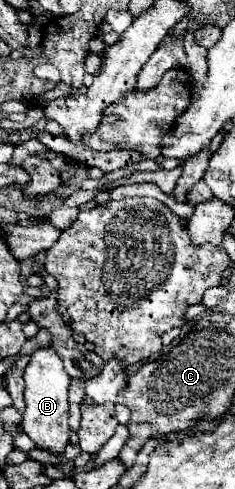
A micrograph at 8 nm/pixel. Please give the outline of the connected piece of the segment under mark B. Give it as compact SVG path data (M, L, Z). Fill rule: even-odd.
M52 346L38 348L36 352L30 354L30 362L24 368L24 382L26 382L26 390L24 390L26 410L22 420L24 432L36 442L38 448L44 448L52 454L62 454L70 438L70 426L68 426L70 378L64 372L60 356L56 354L56 350L52 350Z

